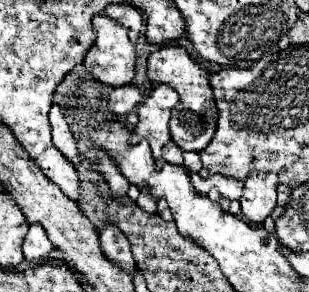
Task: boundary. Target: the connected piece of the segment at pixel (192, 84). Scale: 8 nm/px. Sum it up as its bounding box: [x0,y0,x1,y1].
[147,46,217,150]

